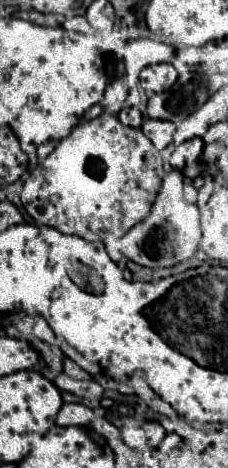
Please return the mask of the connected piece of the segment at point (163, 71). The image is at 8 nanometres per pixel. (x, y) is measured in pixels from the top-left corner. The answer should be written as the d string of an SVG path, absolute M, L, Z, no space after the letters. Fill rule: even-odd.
M168 62L150 64L140 72L140 84L144 90L150 90L150 92L164 92L172 88L176 78L178 78L178 72Z

